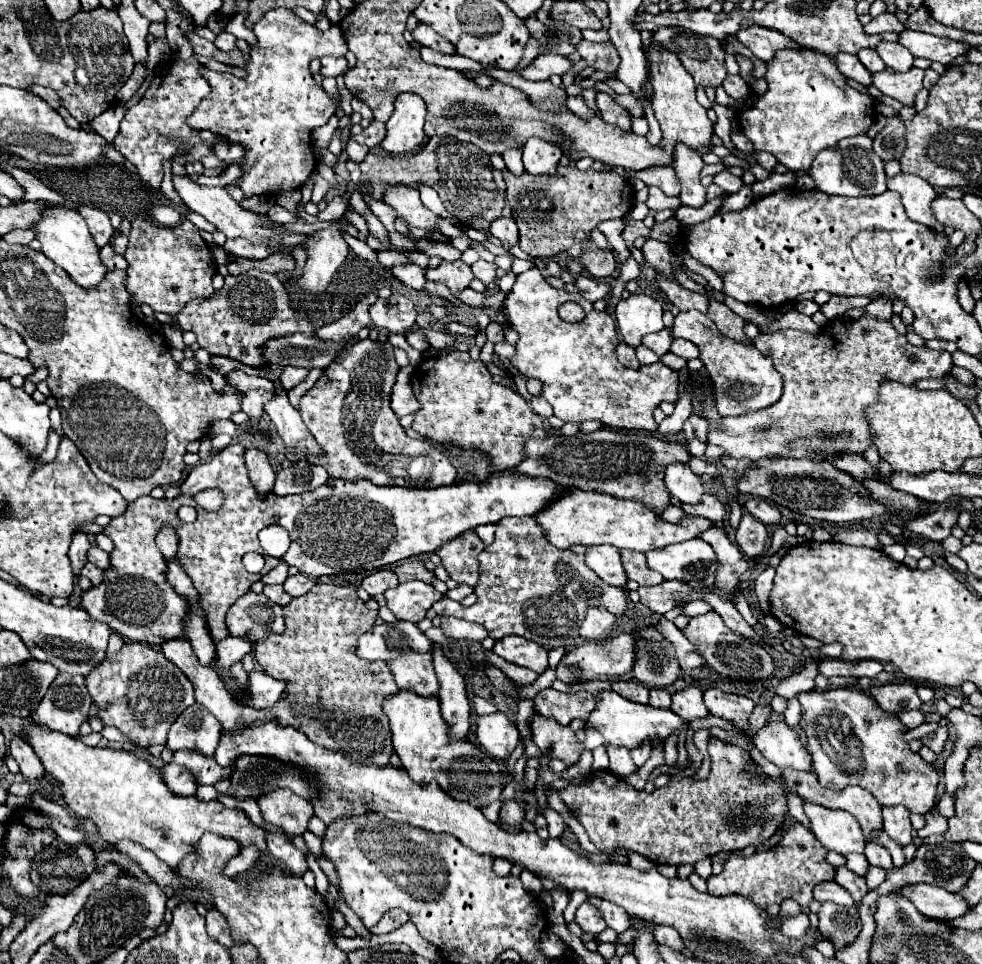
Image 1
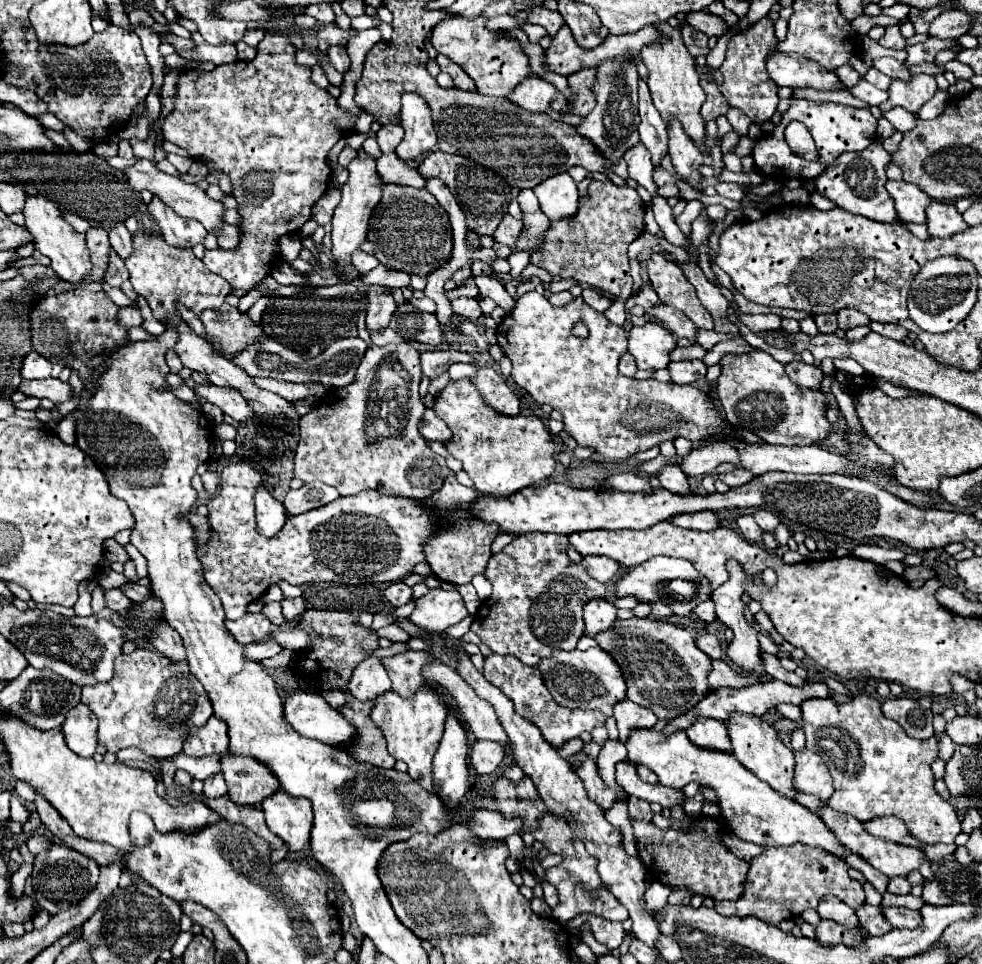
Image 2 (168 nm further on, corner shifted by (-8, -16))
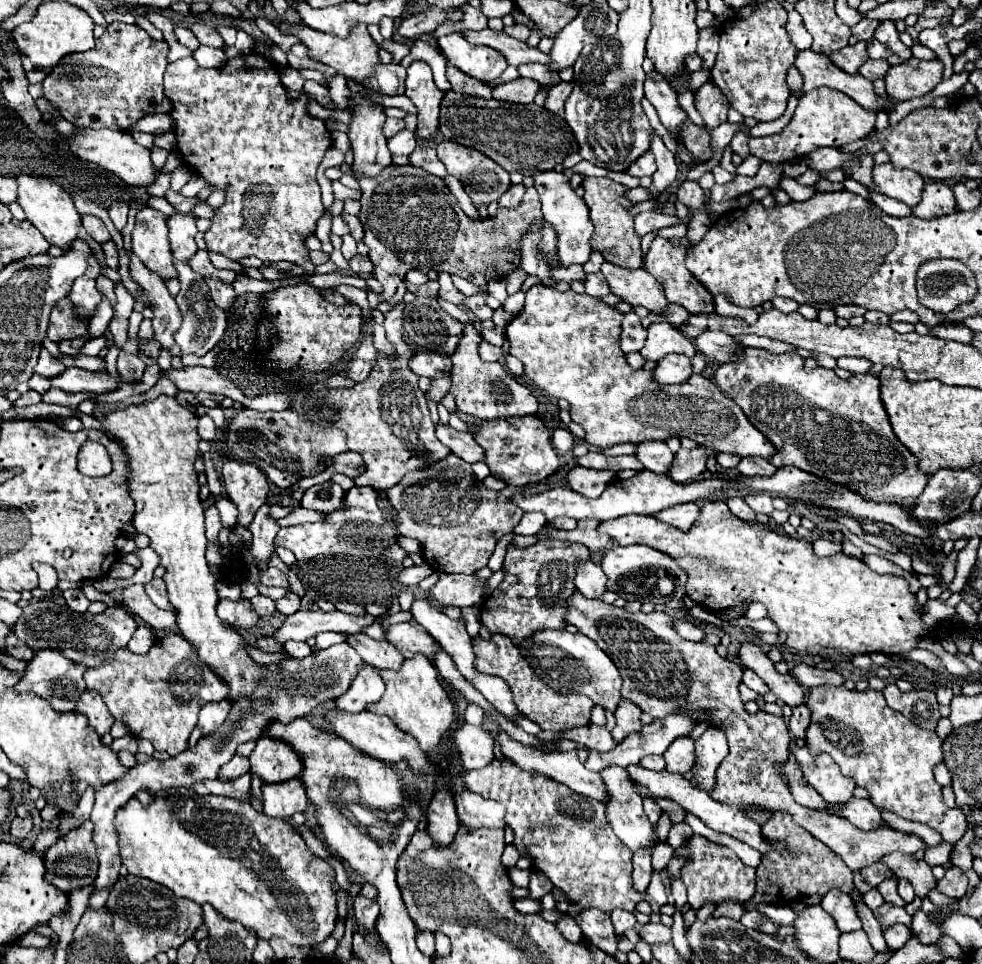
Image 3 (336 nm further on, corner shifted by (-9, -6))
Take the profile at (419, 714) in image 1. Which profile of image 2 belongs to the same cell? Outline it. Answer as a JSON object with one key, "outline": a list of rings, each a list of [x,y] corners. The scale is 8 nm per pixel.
{"outline":[[[420,688],[414,698],[410,700],[402,700],[396,692],[388,690],[384,694],[378,696],[374,712],[372,712],[372,720],[378,728],[382,728],[384,738],[388,742],[388,752],[396,758],[396,760],[404,760],[408,764],[408,774],[420,784],[424,790],[432,790],[434,788],[434,778],[432,774],[434,754],[438,750],[442,732],[444,732],[444,716],[446,716],[448,708],[442,702],[442,698],[438,694],[434,694],[428,688]]]}

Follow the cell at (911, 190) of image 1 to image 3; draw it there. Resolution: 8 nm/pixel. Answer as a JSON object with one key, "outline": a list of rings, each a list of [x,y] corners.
{"outline":[[[875,164],[871,178],[871,186],[879,194],[901,200],[907,206],[915,206],[915,202],[919,202],[925,186],[925,180],[919,174],[913,174],[913,170],[897,170],[891,164]]]}

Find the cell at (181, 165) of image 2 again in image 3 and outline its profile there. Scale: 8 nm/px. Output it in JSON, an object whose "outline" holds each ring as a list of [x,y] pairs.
{"outline":[[[167,132],[167,134],[163,134],[163,136],[155,136],[153,146],[157,146],[157,148],[165,148],[165,150],[173,152],[173,150],[175,150],[175,136],[173,136],[171,132]]]}

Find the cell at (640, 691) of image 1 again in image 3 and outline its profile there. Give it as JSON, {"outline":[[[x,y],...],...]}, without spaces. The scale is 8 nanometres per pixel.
{"outline":[[[619,700],[619,706],[615,710],[615,720],[617,720],[617,726],[611,730],[611,736],[615,742],[621,742],[625,740],[631,732],[639,732],[639,728],[643,726],[641,720],[639,720],[641,712],[639,712],[639,706],[635,706],[633,702],[627,702],[627,700]]]}

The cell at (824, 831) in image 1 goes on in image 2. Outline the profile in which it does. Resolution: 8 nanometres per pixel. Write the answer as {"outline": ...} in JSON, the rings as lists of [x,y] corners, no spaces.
{"outline":[[[638,728],[630,732],[626,740],[628,760],[636,766],[650,768],[660,784],[682,790],[686,784],[696,782],[702,788],[712,788],[718,796],[718,806],[728,824],[728,830],[742,840],[764,844],[764,846],[784,846],[784,844],[810,844],[816,848],[826,848],[830,854],[842,858],[850,868],[856,868],[864,874],[864,878],[878,888],[880,894],[886,892],[888,878],[882,876],[876,868],[870,868],[866,860],[854,856],[854,852],[846,850],[844,844],[822,824],[822,818],[812,810],[800,806],[796,800],[786,800],[786,796],[778,796],[764,780],[758,780],[754,772],[744,768],[732,752],[710,752],[708,748],[698,748],[690,744],[686,732],[674,732],[674,736],[666,736],[664,732],[656,732],[654,728]]]}

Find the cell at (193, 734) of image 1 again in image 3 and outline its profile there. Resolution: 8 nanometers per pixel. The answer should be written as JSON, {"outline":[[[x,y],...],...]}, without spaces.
{"outline":[[[223,700],[223,702],[209,702],[201,708],[199,712],[199,726],[203,730],[203,734],[211,734],[217,730],[217,726],[223,724],[223,720],[227,718],[231,710],[231,702]]]}

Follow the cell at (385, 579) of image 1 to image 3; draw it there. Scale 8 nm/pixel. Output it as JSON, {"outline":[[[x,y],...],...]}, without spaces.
{"outline":[[[419,564],[419,566],[411,566],[411,568],[403,568],[403,572],[399,574],[399,582],[405,584],[405,586],[417,586],[429,574],[433,574],[433,568],[429,564]]]}

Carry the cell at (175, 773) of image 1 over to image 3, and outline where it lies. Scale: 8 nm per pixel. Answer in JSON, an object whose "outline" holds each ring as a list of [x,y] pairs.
{"outline":[[[235,754],[233,760],[227,762],[227,764],[221,768],[221,772],[219,772],[219,780],[223,780],[223,782],[227,782],[227,780],[235,780],[235,778],[247,774],[247,772],[249,772],[249,762],[247,762],[247,758]]]}

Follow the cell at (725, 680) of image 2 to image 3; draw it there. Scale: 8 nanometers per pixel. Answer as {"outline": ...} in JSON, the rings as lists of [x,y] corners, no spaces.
{"outline":[[[743,670],[743,684],[747,684],[753,692],[757,692],[757,694],[767,694],[769,692],[769,688],[767,688],[767,684],[753,672],[753,670]]]}

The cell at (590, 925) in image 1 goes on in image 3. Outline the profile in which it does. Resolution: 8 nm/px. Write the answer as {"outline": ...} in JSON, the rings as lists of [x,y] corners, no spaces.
{"outline":[[[621,908],[613,910],[611,920],[613,920],[613,926],[615,926],[615,932],[617,932],[617,934],[623,934],[625,930],[633,928],[635,922],[637,922],[635,916],[633,916],[633,912],[627,912],[627,910],[621,910]]]}

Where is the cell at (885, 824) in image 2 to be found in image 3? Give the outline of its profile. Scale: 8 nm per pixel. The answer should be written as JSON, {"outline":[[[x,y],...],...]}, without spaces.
{"outline":[[[851,796],[847,802],[839,804],[839,816],[847,818],[853,826],[857,826],[861,830],[873,830],[879,824],[883,824],[877,806],[871,800],[863,800],[863,798],[855,798],[855,796]]]}

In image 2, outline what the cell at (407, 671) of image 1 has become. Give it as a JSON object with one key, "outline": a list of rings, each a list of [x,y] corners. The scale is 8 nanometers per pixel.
{"outline":[[[408,650],[392,658],[384,658],[384,666],[392,680],[392,690],[398,696],[410,698],[414,696],[414,692],[418,692],[420,686],[428,686],[438,692],[436,684],[430,684],[430,680],[422,680],[422,664],[426,664],[426,660],[430,660],[430,652],[426,650]]]}

